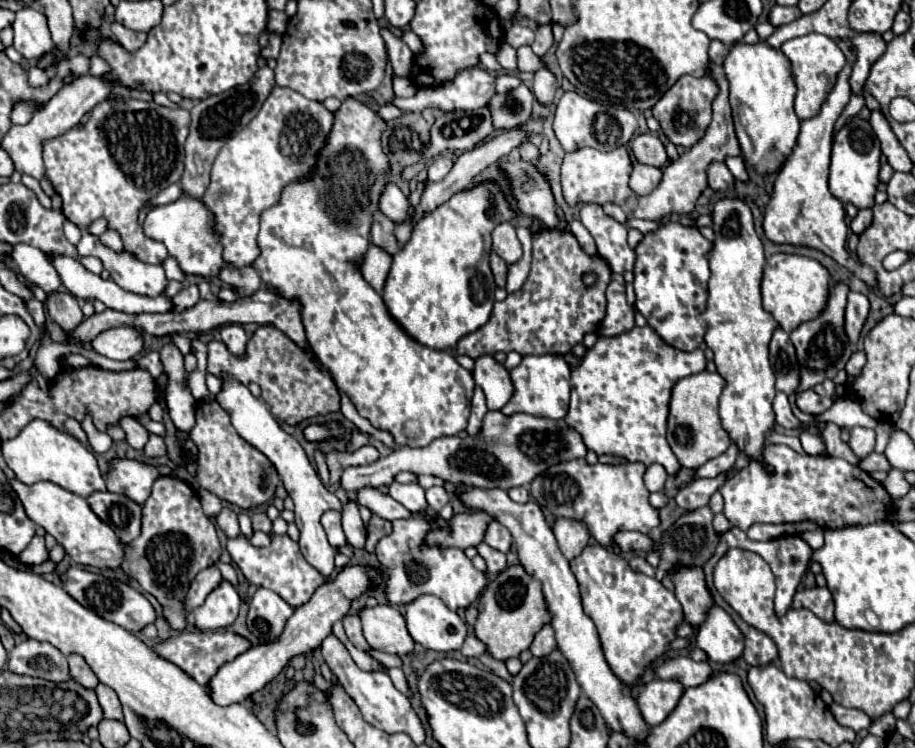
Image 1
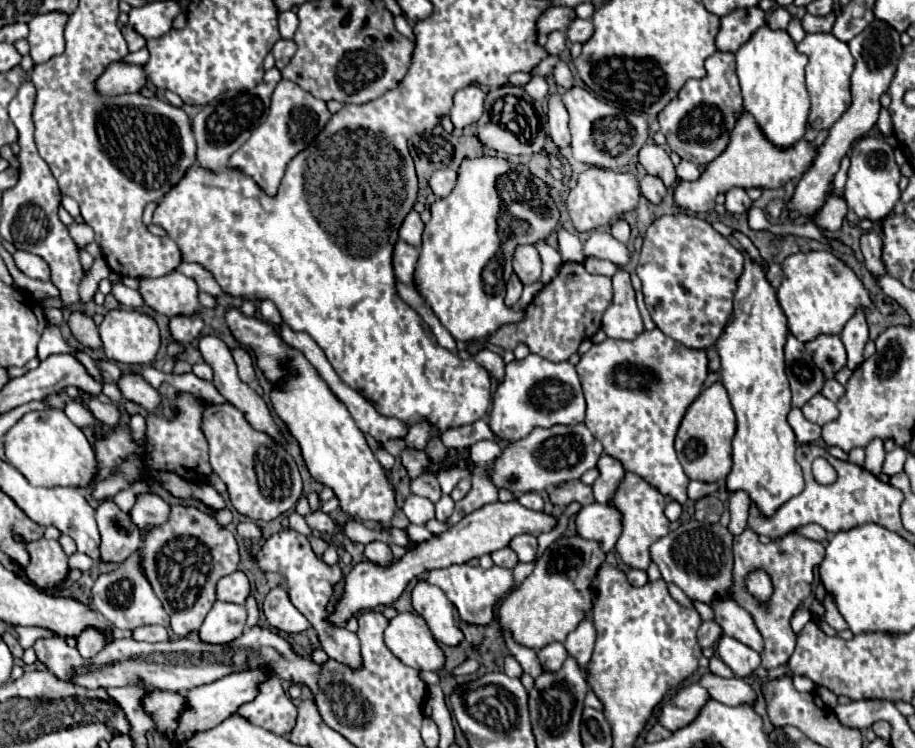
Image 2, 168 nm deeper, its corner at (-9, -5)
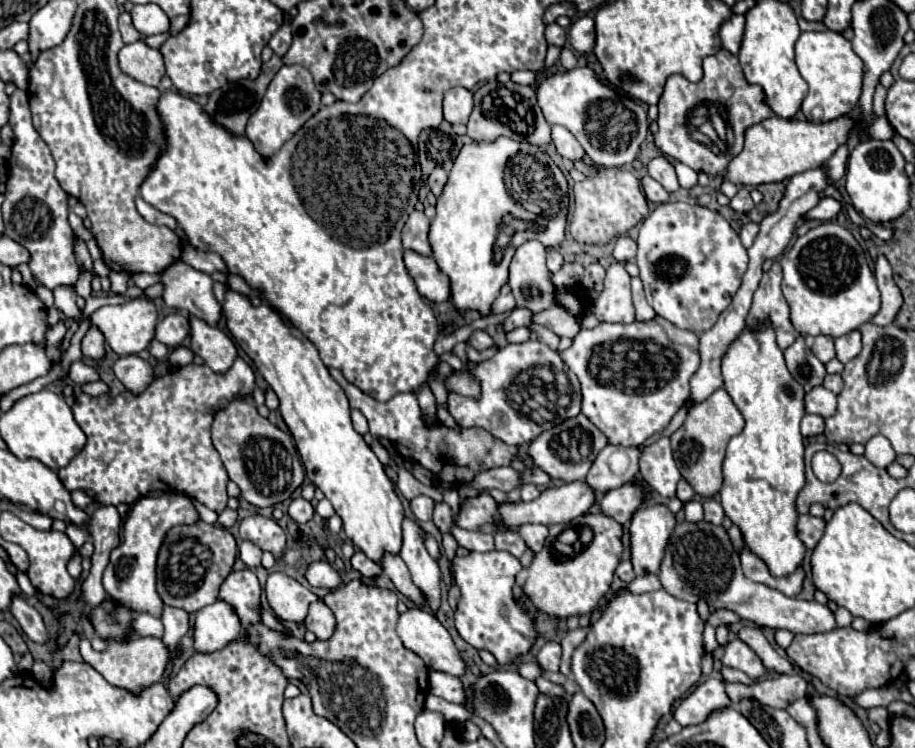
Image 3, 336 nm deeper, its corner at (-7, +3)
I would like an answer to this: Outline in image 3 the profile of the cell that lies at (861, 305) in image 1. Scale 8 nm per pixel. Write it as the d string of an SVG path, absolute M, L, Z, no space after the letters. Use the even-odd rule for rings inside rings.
M854 330L850 332L848 336L840 336L836 340L836 358L846 364L848 360L852 360L854 356L858 356L858 352L862 350L862 336L860 336L860 330Z

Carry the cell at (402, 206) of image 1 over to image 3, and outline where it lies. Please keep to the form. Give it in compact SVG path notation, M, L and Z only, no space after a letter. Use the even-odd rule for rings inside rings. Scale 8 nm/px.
M414 210L402 230L404 248L410 248L424 256L430 256L432 252L430 252L430 244L428 244L428 228L430 228L430 220L424 216L424 212Z

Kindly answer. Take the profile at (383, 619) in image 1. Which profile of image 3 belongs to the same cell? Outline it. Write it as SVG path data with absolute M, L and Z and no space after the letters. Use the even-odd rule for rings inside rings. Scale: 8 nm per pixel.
M410 608L404 614L400 614L398 624L396 624L396 632L398 632L404 648L408 648L416 656L420 656L428 668L440 670L440 672L446 672L446 674L452 674L452 676L464 674L466 666L464 666L458 650L454 648L454 642L452 642L448 630L426 608Z

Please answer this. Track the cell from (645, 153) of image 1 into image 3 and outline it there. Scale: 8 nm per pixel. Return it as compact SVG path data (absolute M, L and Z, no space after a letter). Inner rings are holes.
M660 154L660 156L652 158L646 168L648 168L648 174L650 174L654 180L658 180L668 192L674 192L674 190L680 188L678 178L676 178L676 172L674 172L674 166L672 166L672 162L670 162L666 156Z

